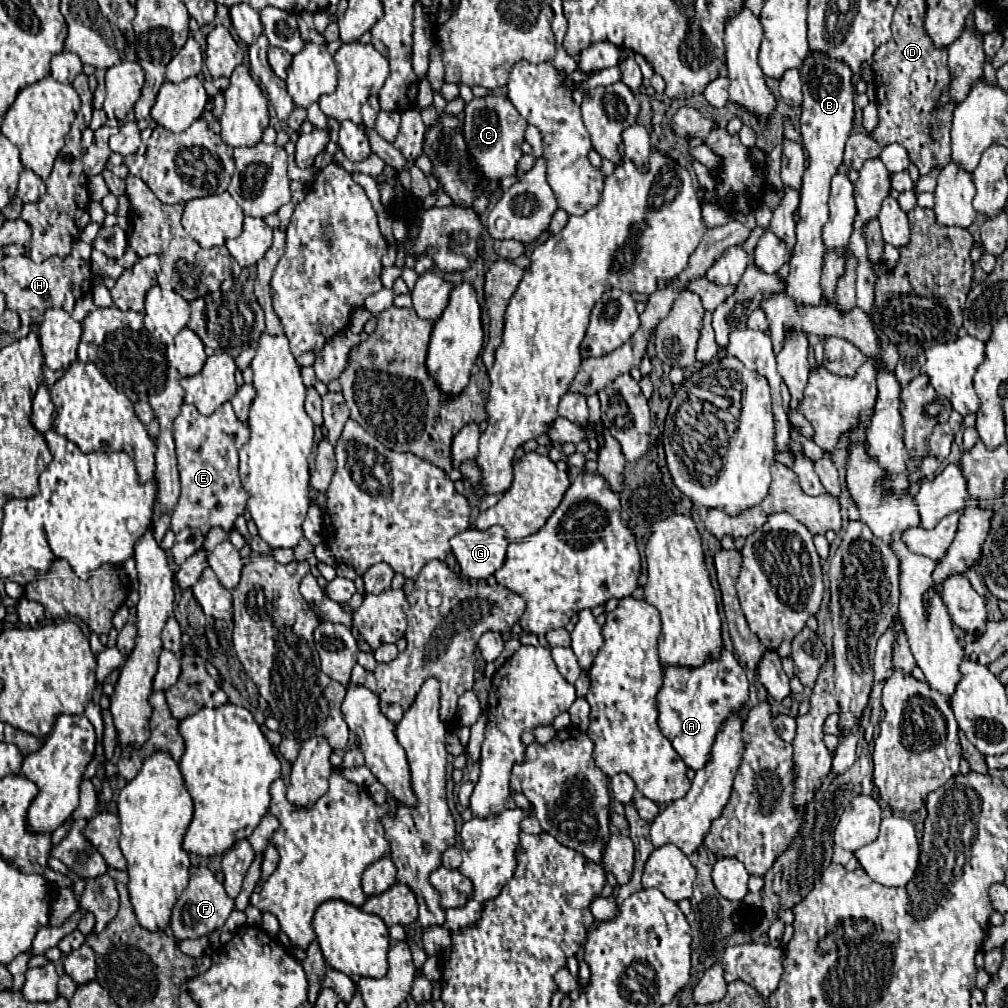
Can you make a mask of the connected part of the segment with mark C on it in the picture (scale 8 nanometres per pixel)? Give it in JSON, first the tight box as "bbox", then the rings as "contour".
{"bbox":[464,94,528,180],"contour":[[[488,94],[482,98],[474,98],[466,104],[464,110],[464,136],[472,156],[476,158],[480,170],[490,180],[500,180],[504,176],[516,174],[516,164],[522,156],[522,142],[528,122],[518,114],[514,104],[506,96]]]}

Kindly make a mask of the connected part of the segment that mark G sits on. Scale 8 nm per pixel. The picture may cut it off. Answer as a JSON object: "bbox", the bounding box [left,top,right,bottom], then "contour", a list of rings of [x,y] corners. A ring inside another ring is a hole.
{"bbox":[450,526,508,578],"contour":[[[502,526],[484,532],[468,528],[450,540],[452,552],[460,564],[460,572],[468,578],[488,578],[502,568],[508,550],[508,538]]]}

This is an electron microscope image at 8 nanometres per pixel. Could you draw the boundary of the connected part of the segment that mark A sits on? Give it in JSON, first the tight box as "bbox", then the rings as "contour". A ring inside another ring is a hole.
{"bbox":[658,650,748,770],"contour":[[[722,650],[718,660],[706,662],[702,668],[666,668],[662,688],[658,692],[658,724],[662,734],[672,742],[684,764],[700,770],[710,756],[712,742],[720,724],[734,710],[740,710],[748,698],[748,680],[744,668],[732,652]]]}

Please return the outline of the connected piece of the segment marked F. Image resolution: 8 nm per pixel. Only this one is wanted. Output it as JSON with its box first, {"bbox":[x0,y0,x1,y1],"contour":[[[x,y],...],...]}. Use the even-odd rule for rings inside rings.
{"bbox":[170,866,234,940],"contour":[[[192,866],[190,884],[186,886],[186,890],[180,894],[180,898],[174,904],[170,926],[178,940],[198,938],[222,928],[232,910],[234,910],[234,900],[228,898],[228,894],[224,892],[224,886],[216,880],[214,872],[210,872],[208,866]]]}

